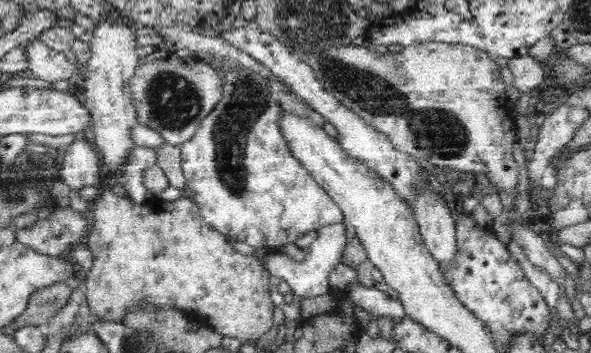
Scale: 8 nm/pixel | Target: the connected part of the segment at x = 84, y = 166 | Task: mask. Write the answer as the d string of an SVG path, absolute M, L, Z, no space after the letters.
M88 141L72 142L60 155L59 178L69 191L95 186L99 182L100 159Z

